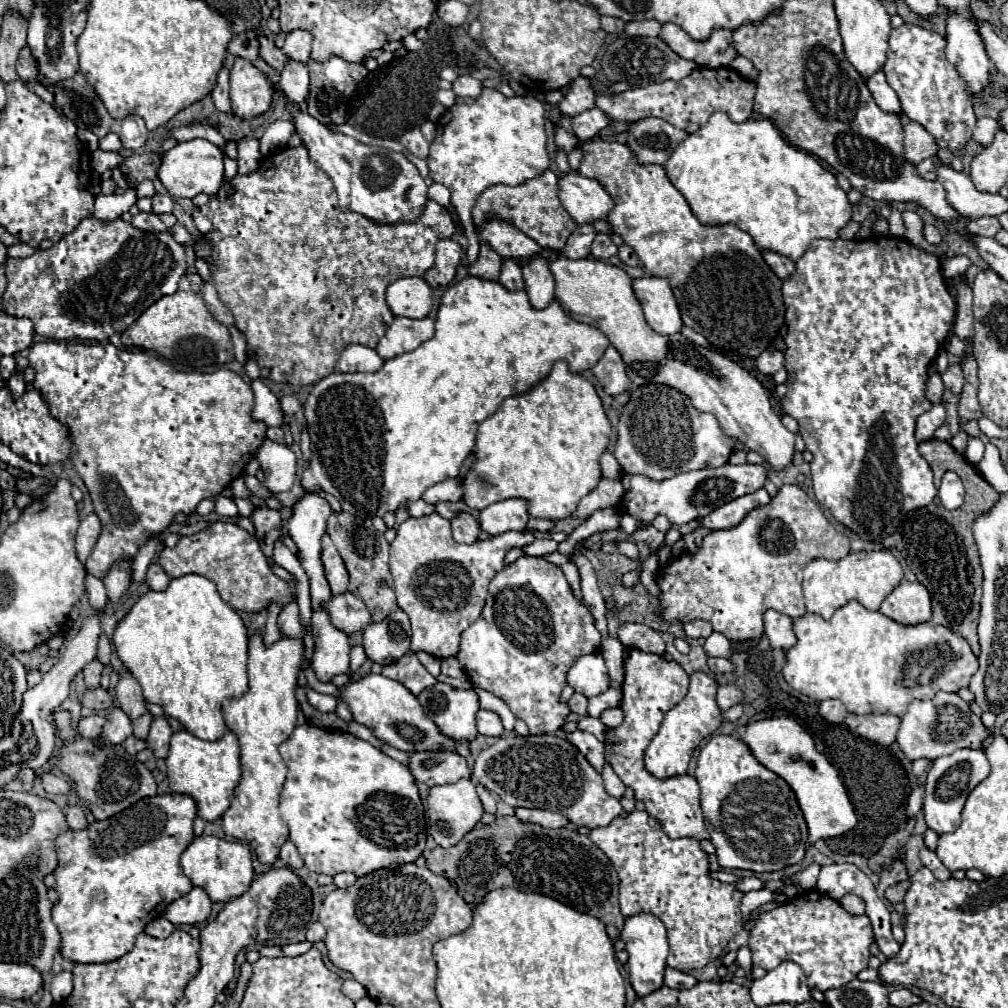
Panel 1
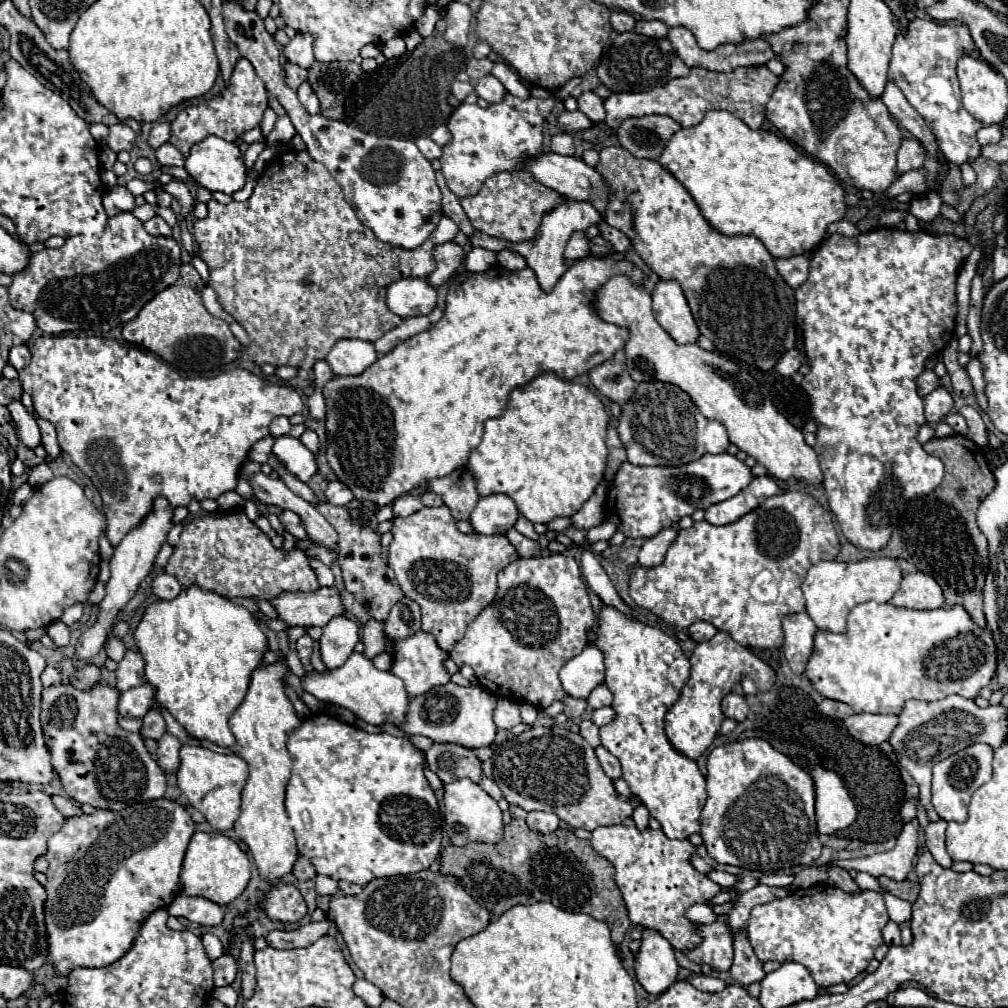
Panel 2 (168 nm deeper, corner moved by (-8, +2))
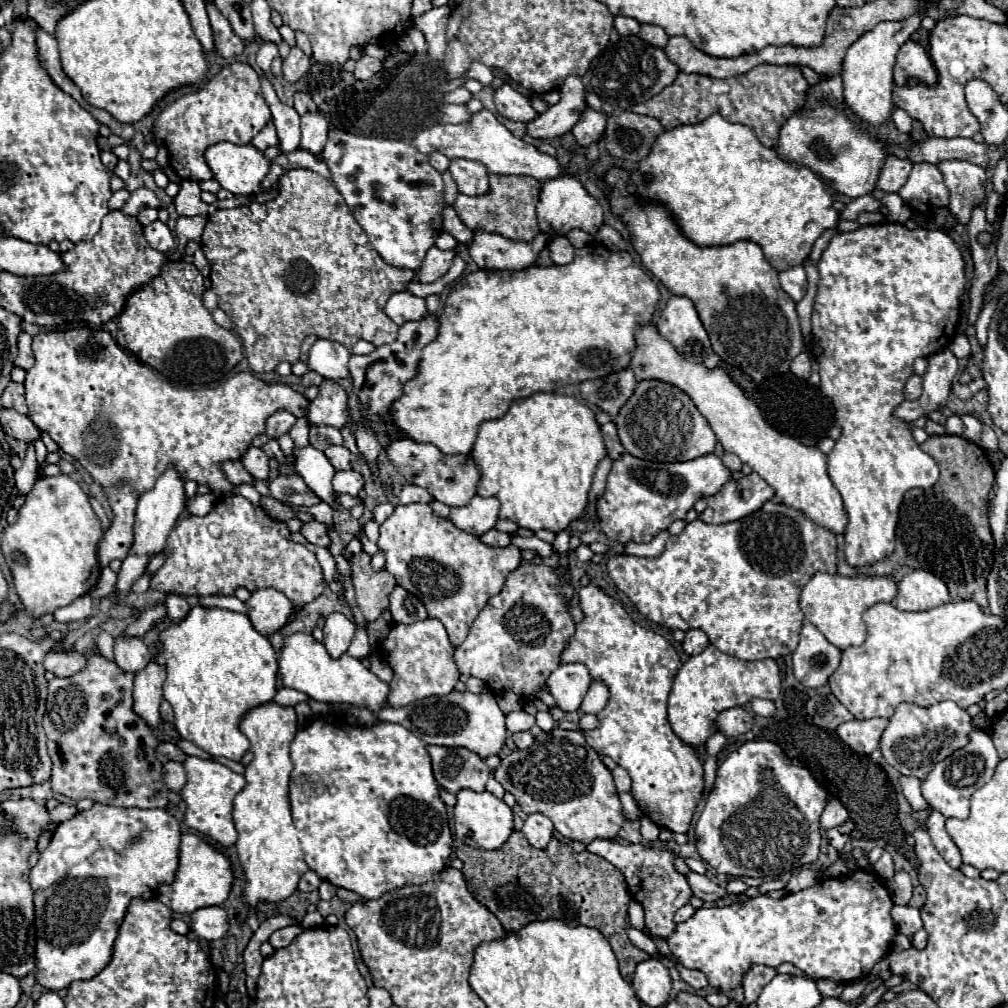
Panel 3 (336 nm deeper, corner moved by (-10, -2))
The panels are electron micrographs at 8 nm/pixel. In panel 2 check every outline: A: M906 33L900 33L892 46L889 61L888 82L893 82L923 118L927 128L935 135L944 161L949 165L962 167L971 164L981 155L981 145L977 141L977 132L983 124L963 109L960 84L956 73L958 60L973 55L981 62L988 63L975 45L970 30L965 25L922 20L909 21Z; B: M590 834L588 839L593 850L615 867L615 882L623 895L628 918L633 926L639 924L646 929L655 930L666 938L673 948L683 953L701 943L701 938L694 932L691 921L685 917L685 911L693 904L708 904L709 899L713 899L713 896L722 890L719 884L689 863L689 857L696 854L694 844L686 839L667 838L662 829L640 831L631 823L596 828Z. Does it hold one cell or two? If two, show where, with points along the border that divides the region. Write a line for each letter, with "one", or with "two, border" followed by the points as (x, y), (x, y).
A: one
B: one

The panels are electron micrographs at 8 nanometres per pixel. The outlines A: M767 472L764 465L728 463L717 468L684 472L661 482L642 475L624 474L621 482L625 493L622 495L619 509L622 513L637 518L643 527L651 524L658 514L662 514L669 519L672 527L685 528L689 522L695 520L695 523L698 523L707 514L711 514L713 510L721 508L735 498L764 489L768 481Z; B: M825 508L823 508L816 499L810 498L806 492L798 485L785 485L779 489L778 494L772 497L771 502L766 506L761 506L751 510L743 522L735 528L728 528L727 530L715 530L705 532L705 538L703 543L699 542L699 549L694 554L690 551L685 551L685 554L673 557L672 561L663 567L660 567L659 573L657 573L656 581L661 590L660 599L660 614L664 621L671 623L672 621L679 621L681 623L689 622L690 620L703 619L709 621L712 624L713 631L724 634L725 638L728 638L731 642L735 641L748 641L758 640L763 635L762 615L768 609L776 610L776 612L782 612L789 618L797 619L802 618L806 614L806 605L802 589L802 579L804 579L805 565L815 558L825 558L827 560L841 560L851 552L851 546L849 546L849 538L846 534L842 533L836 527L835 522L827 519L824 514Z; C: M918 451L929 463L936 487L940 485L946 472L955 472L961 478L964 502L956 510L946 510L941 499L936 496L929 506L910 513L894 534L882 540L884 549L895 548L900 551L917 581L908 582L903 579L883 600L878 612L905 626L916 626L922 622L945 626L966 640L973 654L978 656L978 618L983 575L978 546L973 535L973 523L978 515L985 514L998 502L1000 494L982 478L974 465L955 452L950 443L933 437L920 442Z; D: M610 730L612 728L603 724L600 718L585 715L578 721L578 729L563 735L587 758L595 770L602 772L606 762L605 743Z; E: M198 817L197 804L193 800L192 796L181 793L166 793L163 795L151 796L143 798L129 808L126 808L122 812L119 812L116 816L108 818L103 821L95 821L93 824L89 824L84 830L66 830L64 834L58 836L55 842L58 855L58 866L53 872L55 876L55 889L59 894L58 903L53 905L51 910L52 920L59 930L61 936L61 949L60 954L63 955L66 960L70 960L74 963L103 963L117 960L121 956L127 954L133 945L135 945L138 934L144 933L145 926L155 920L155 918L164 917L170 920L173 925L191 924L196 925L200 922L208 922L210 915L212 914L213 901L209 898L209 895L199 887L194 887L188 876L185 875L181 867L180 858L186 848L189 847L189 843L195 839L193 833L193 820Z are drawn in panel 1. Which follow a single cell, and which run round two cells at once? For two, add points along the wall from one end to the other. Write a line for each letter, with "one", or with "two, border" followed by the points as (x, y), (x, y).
A: one
B: one
C: two, border (917, 581), (926, 589), (930, 596), (930, 621)
D: two, border (578, 729), (592, 733), (604, 743)
E: two, border (193, 886), (187, 893), (175, 899), (164, 910), (164, 916)

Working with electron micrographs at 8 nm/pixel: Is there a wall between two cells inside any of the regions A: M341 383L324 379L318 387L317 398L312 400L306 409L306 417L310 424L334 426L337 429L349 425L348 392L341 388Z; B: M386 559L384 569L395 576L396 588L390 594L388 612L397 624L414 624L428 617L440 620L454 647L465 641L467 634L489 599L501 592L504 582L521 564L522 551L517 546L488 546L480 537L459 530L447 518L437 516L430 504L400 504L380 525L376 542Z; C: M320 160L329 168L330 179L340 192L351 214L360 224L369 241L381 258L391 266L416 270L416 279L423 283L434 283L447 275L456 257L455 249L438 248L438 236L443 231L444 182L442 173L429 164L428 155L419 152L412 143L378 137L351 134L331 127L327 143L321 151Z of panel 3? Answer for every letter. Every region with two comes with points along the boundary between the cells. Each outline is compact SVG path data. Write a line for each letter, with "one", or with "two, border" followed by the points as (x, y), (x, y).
A: one
B: two, border (398, 586), (404, 587), (414, 595), (423, 604), (428, 616)
C: two, border (436, 244), (426, 252), (417, 271)

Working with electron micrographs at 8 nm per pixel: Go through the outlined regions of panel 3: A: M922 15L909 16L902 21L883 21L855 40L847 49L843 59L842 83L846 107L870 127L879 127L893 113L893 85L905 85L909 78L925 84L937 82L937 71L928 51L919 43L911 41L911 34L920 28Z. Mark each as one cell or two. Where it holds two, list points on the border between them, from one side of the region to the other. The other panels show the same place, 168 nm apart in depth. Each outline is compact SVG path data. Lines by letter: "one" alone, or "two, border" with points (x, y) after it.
A: two, border (909, 39), (900, 47), (896, 54), (893, 67), (894, 83)

